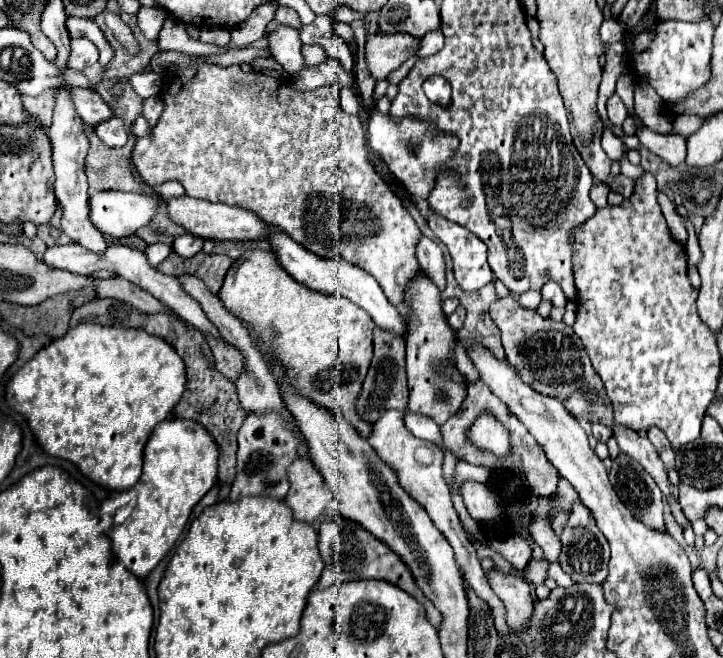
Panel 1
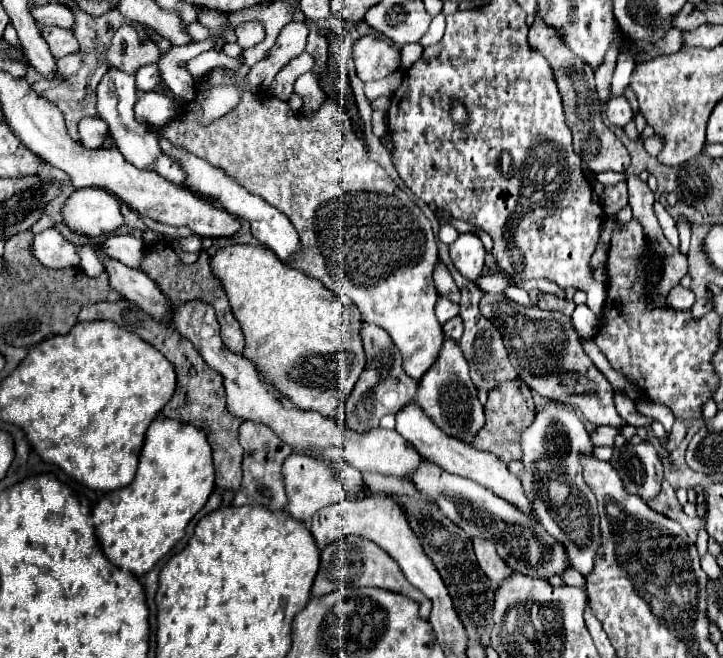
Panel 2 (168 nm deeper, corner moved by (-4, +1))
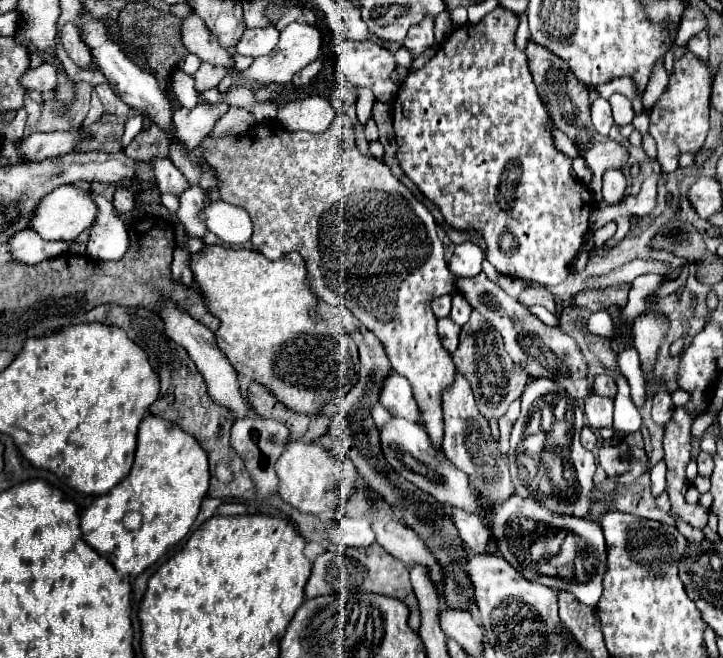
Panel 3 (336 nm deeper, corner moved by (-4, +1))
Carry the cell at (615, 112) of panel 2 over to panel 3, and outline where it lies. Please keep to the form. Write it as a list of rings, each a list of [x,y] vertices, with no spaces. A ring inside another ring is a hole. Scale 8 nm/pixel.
[[[596,99],[592,105],[590,105],[590,117],[592,117],[592,123],[594,123],[594,129],[600,133],[600,135],[608,135],[610,127],[614,125],[612,121],[612,109],[610,109],[610,103],[606,99]]]

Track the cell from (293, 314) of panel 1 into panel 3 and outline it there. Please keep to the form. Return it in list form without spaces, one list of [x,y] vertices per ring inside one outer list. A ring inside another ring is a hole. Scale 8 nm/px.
[[[204,245],[202,251],[190,255],[190,269],[194,271],[194,281],[196,285],[200,287],[200,293],[204,297],[204,305],[206,309],[216,315],[216,319],[220,321],[220,327],[218,327],[218,333],[216,333],[216,339],[218,339],[218,345],[226,351],[226,357],[230,359],[230,363],[234,365],[234,369],[240,373],[240,375],[246,375],[248,379],[264,385],[284,407],[288,407],[290,411],[296,411],[296,413],[304,413],[308,417],[316,417],[318,411],[322,409],[324,403],[328,403],[330,399],[338,397],[338,395],[346,395],[356,383],[358,383],[358,369],[360,369],[360,361],[358,361],[358,351],[356,351],[356,345],[352,339],[348,337],[342,337],[342,339],[336,339],[328,329],[324,329],[326,325],[322,323],[322,319],[318,319],[318,313],[314,311],[316,307],[316,301],[318,297],[310,291],[308,283],[306,283],[306,265],[304,265],[304,259],[302,255],[298,253],[288,253],[276,261],[270,261],[266,259],[260,251],[256,249],[228,249],[228,247],[222,247],[222,245]]]

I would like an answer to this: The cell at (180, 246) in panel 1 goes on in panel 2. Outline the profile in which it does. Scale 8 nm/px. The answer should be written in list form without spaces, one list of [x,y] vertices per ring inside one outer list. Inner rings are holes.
[[[190,235],[190,237],[178,239],[178,241],[180,241],[182,251],[186,251],[186,253],[198,253],[202,249],[202,239],[198,235]]]

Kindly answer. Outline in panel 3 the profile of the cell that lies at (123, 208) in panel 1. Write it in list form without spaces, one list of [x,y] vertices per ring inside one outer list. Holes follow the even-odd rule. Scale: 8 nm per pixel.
[[[60,185],[38,201],[28,229],[36,231],[44,241],[72,241],[76,235],[86,231],[86,227],[90,227],[94,221],[94,211],[96,207],[88,191],[76,189],[74,185]]]

